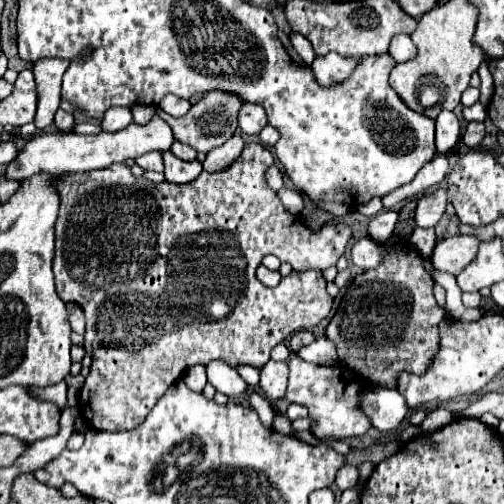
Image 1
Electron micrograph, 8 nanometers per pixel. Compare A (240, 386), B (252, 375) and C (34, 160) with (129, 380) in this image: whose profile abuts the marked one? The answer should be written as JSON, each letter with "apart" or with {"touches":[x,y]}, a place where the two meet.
{"A":{"touches":[223,361]},"B":{"touches":[249,365]},"C":{"touches":[76,173]}}

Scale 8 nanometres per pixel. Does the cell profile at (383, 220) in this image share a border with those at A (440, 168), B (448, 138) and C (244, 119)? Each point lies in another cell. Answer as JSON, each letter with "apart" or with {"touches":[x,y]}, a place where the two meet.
{"A":{"touches":[388,209]},"B":"apart","C":"apart"}

